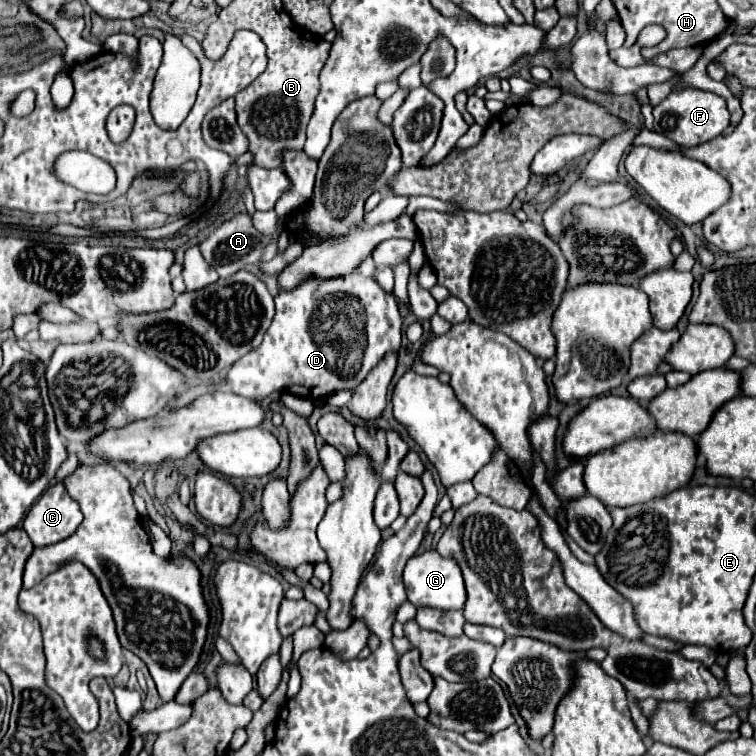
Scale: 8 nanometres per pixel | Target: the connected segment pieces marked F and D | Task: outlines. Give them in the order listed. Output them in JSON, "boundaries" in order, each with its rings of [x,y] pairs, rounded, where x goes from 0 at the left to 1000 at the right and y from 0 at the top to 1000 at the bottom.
{"boundaries":[[[[918,115],[889,120],[878,134],[873,134],[862,144],[862,152],[865,152],[865,173],[870,179],[889,184],[892,189],[902,194],[921,194],[926,189],[934,189],[950,181],[966,165],[966,149],[960,144],[958,131],[944,123],[918,118]]],[[[463,361],[447,369],[399,369],[389,385],[370,382],[362,396],[365,417],[347,456],[310,480],[299,496],[296,512],[310,522],[339,533],[349,530],[360,520],[386,520],[418,530],[450,515],[468,515],[511,467],[526,464],[529,459],[532,417],[526,398],[521,388],[511,388],[495,366]]]]}

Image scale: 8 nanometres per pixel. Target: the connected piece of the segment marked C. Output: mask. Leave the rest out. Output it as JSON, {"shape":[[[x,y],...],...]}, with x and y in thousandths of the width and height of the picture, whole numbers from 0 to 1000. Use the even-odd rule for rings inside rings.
{"shape":[[[71,639],[40,671],[32,687],[32,702],[45,724],[61,724],[90,713],[108,687],[103,665],[90,655],[82,639]]]}

